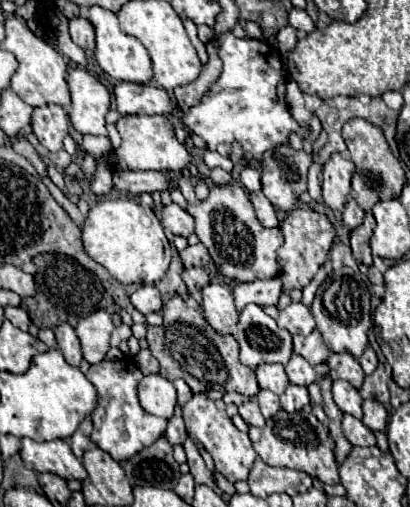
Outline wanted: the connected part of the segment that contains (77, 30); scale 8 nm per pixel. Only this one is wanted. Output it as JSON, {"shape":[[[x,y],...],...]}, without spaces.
{"shape":[[[84,16],[70,20],[70,36],[84,50],[92,50],[96,46],[94,44],[94,26]]]}

